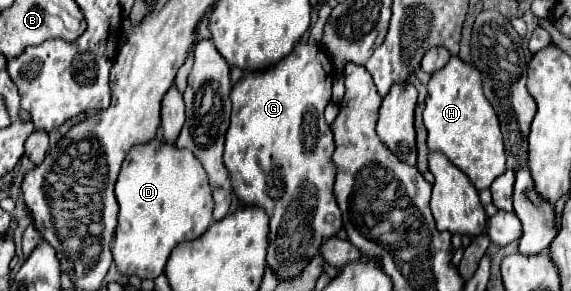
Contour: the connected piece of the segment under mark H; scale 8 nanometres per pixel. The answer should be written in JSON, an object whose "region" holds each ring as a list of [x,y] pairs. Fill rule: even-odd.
{"region":[[[451,56],[443,70],[431,74],[429,94],[425,100],[423,122],[429,132],[427,144],[431,150],[443,152],[459,170],[463,170],[477,190],[485,190],[501,176],[505,168],[505,146],[501,140],[499,120],[491,104],[483,96],[483,82],[475,66]]]}

